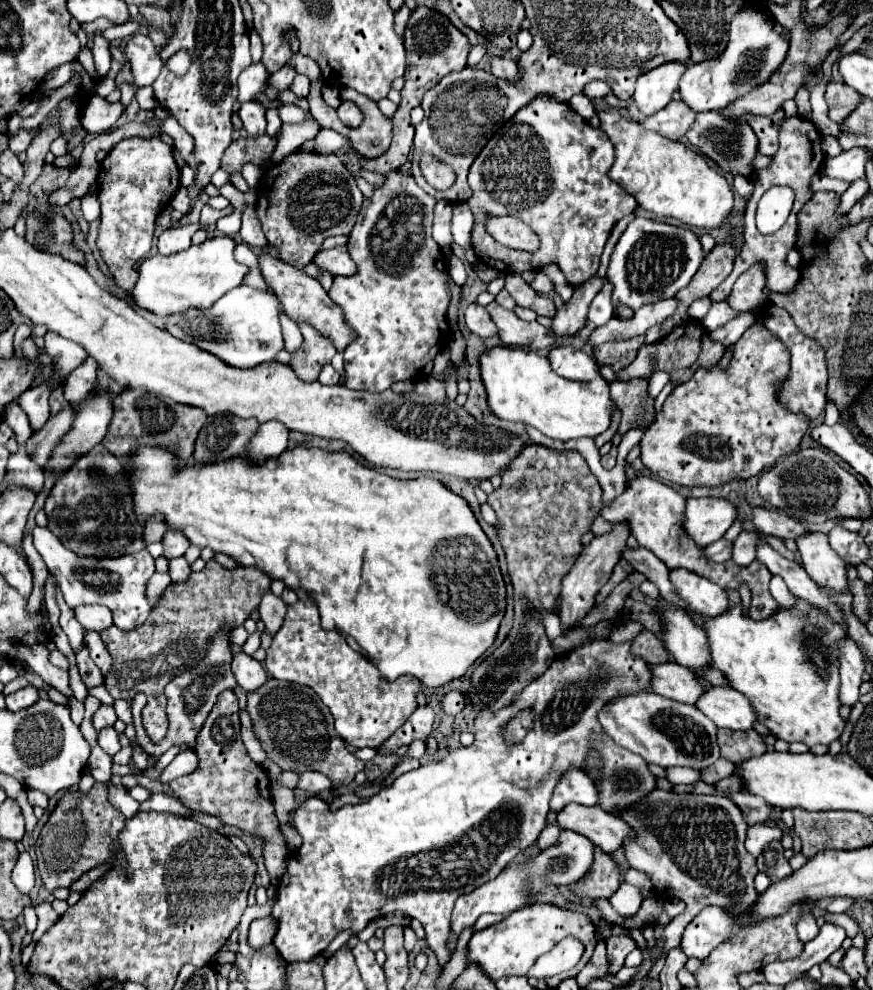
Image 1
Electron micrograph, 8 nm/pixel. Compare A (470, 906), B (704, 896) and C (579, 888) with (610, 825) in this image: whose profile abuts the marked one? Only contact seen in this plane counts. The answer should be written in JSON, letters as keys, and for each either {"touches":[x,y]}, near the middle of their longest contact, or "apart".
{"A":{"touches":[581,834]},"B":{"touches":[626,825]},"C":{"touches":[603,851]}}

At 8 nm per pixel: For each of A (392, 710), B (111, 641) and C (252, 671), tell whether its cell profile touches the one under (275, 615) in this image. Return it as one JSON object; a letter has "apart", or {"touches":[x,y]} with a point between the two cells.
{"A":{"touches":[282,622]},"B":{"touches":[261,598]},"C":"apart"}

